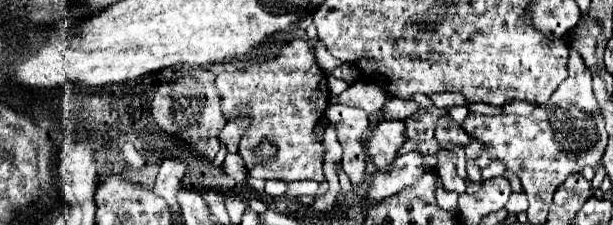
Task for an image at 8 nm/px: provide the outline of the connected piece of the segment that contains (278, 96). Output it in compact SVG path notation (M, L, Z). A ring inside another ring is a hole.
M296 39L290 45L284 45L278 53L276 59L262 63L262 65L248 65L238 71L226 71L224 67L216 65L216 87L222 97L222 115L226 121L232 121L234 117L248 117L250 127L248 131L240 137L238 145L238 155L246 163L246 171L250 177L256 179L280 179L280 181L302 181L302 179L312 179L312 181L326 181L324 177L324 145L322 145L322 133L316 133L318 121L324 117L324 111L328 107L328 81L326 73L318 67L316 55L314 55L314 45L308 39ZM246 105L246 113L240 113L240 107ZM270 139L278 147L278 155L274 159L268 159L264 163L258 163L252 155L254 147L262 141Z

